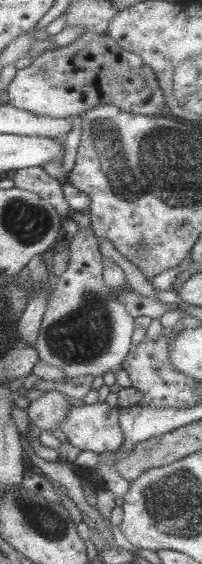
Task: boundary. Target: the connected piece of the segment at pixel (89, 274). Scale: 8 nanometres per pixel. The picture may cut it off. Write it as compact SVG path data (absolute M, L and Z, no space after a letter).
M79 229L73 238L70 269L52 290L49 311L46 313L37 349L41 358L63 368L70 379L87 374L104 376L122 368L131 353L136 330L136 317L117 297L116 291L104 282L107 260L100 252L95 229Z

